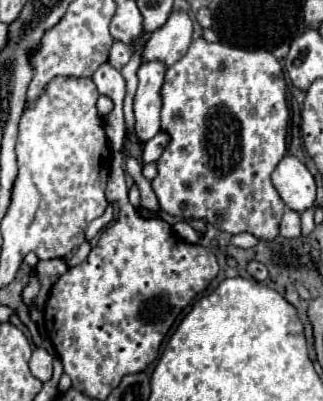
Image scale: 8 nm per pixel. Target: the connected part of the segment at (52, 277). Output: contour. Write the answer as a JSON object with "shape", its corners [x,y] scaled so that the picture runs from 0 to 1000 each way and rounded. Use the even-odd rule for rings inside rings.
{"shape":[[[149,646],[149,651],[118,651],[118,666],[111,666],[111,681],[118,681],[118,696],[124,696],[124,731],[111,741],[111,766],[130,776],[136,771],[136,756],[149,746],[149,731],[155,731],[155,716],[173,706],[173,696],[186,686],[204,681],[204,656],[192,646]]]}

